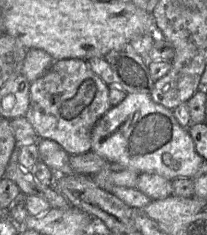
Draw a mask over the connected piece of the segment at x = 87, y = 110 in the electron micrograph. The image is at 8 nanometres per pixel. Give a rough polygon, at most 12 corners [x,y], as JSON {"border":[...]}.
{"border":[[54,61],[25,118],[70,155],[112,107],[88,61]]}

